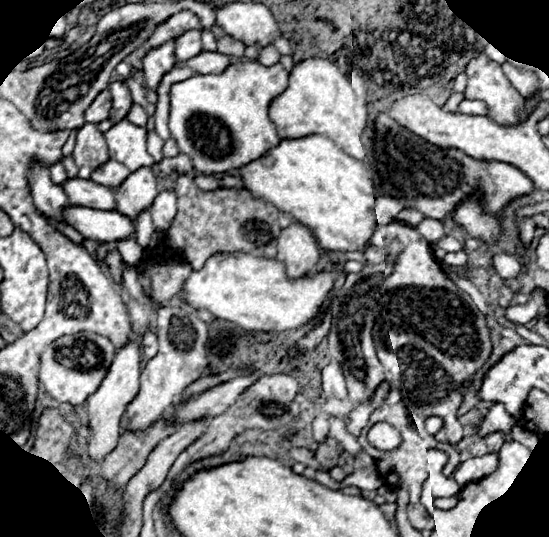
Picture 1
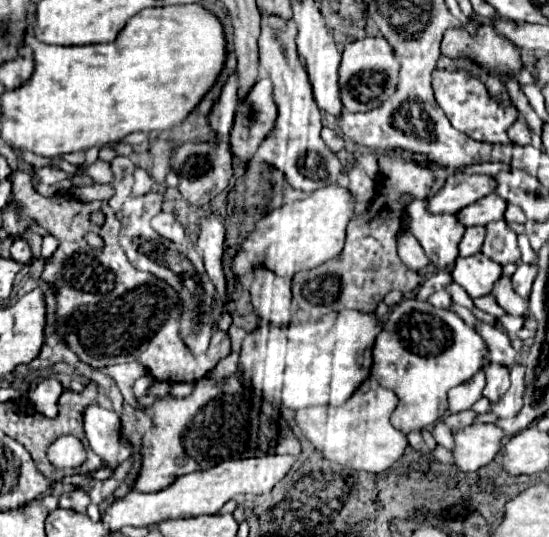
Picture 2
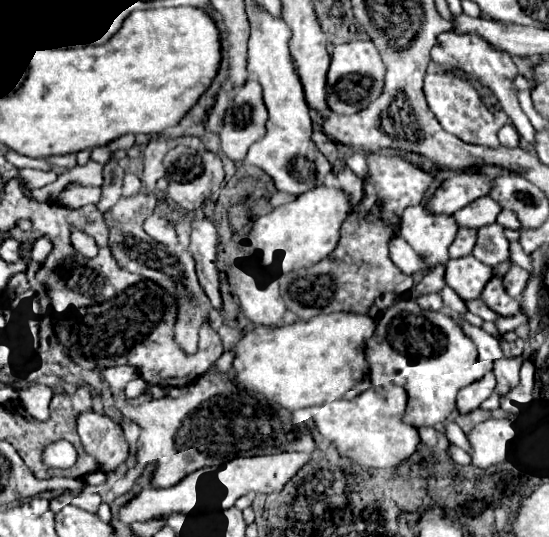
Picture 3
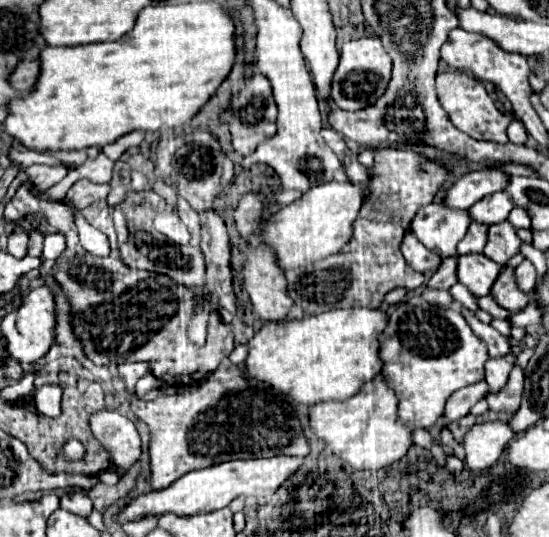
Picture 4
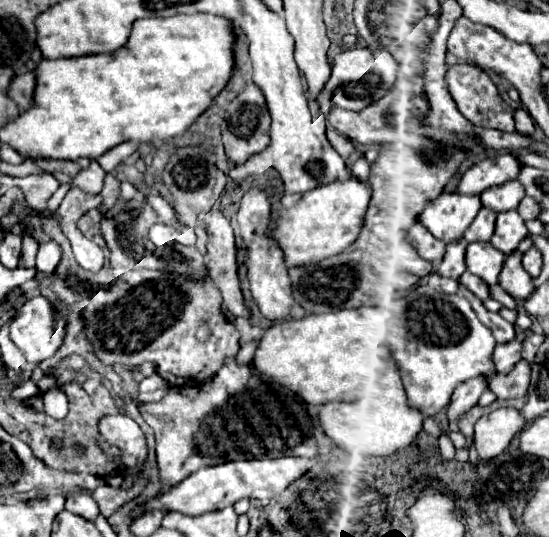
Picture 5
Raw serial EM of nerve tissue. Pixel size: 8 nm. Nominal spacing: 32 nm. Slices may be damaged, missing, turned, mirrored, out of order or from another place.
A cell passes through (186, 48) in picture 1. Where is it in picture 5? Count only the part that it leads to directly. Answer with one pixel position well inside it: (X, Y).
(505, 355)

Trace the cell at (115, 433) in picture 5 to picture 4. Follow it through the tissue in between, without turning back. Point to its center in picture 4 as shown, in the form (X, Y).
(120, 436)

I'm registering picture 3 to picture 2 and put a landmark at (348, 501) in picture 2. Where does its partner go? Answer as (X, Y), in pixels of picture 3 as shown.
(358, 498)

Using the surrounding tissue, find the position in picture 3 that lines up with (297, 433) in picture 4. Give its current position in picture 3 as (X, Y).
(307, 430)

